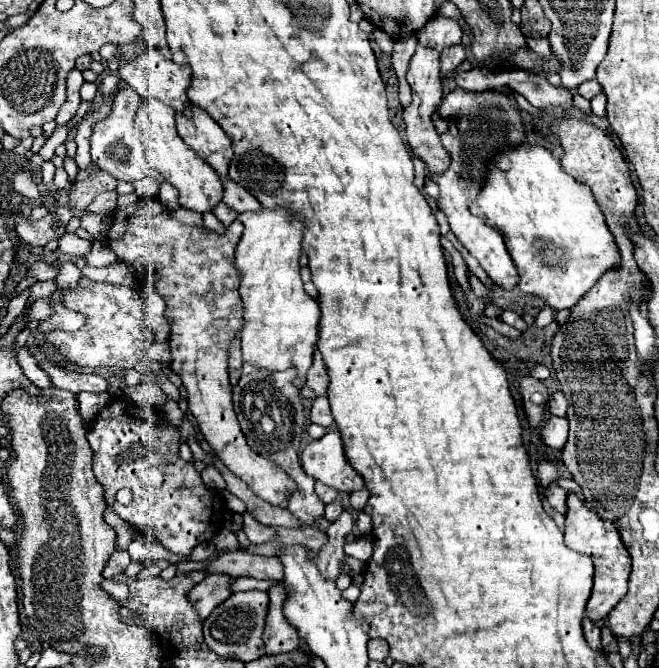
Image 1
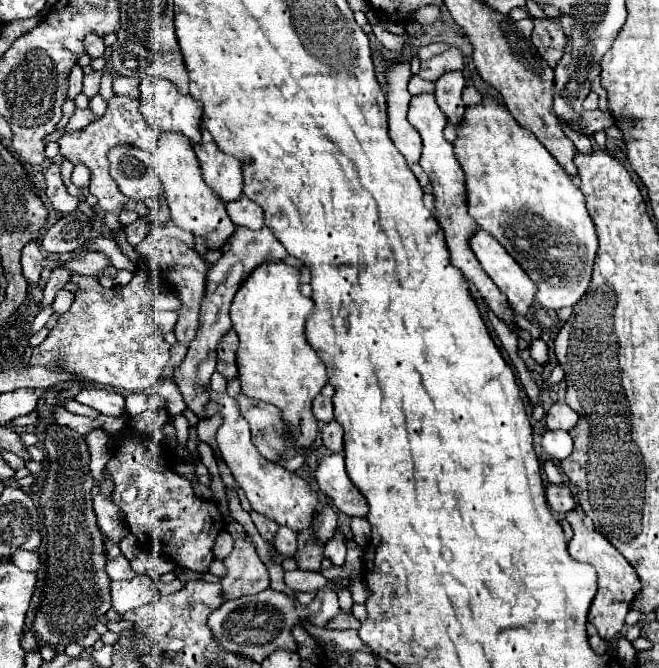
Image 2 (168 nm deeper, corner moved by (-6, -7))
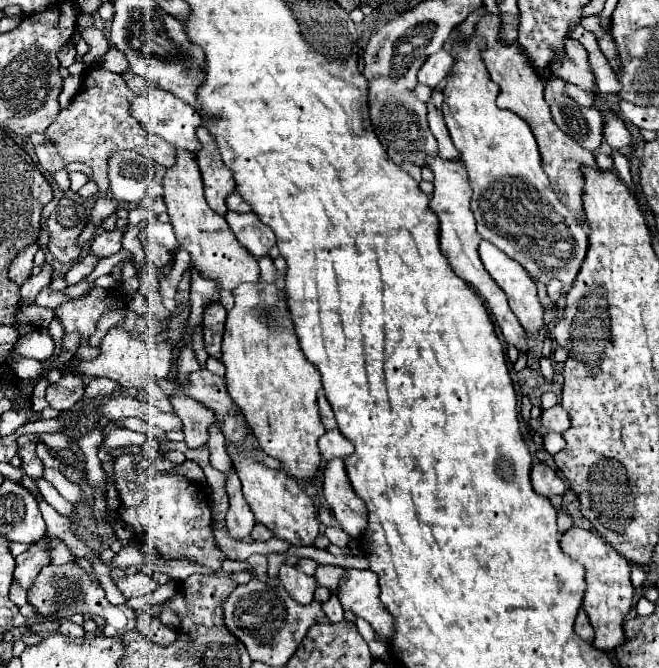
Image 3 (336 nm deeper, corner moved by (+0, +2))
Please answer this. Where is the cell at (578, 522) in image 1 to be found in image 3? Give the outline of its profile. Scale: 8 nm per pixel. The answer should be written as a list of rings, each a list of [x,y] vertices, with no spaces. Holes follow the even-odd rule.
[[[571,527],[561,537],[561,549],[571,559],[579,561],[585,567],[585,581],[587,591],[583,597],[583,609],[589,615],[589,621],[595,629],[595,641],[593,645],[601,651],[611,651],[619,647],[625,641],[623,635],[623,619],[631,609],[633,603],[633,585],[631,585],[631,563],[621,557],[611,545],[607,545],[601,537],[595,537],[595,533],[585,531],[581,527]]]

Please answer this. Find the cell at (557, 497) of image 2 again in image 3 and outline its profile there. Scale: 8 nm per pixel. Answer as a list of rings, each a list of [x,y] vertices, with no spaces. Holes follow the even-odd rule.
[[[543,463],[533,465],[531,483],[533,483],[533,489],[543,497],[565,493],[565,481],[557,475],[557,471],[553,471],[549,465],[543,465]]]

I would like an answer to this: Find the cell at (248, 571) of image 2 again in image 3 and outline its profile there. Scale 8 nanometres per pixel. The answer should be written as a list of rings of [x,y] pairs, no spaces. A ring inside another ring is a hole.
[[[231,471],[227,475],[227,495],[229,495],[229,511],[227,511],[227,533],[231,535],[231,539],[243,541],[245,537],[251,535],[253,527],[255,527],[255,517],[247,505],[247,501],[243,499],[241,493],[241,481],[237,477],[235,471]]]

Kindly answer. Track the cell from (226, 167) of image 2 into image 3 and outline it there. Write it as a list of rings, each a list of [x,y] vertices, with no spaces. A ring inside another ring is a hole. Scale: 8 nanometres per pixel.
[[[211,141],[207,145],[201,145],[197,153],[197,163],[201,167],[205,197],[207,197],[209,207],[217,211],[219,215],[225,215],[227,213],[225,197],[235,191],[235,179],[233,179],[231,169],[223,165],[221,155]]]

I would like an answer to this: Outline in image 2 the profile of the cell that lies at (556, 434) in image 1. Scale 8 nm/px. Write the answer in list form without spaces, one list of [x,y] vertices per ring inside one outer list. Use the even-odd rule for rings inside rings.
[[[549,430],[543,434],[543,450],[553,456],[553,460],[561,462],[567,456],[571,456],[573,450],[573,440],[565,430]]]

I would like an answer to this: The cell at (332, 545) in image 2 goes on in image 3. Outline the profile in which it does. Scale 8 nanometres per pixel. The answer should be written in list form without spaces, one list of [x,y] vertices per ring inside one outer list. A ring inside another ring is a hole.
[[[331,591],[330,599],[323,604],[323,611],[331,623],[338,623],[343,620],[344,610],[339,601],[337,593]]]

